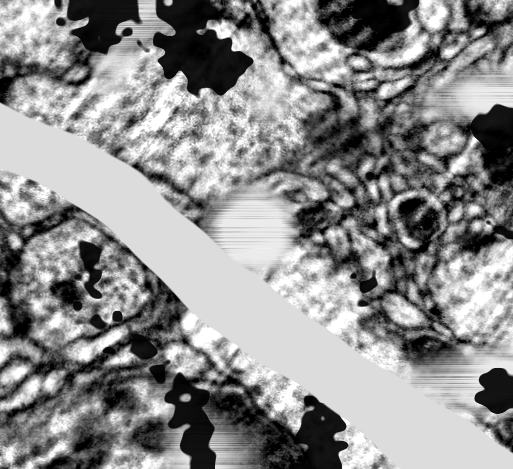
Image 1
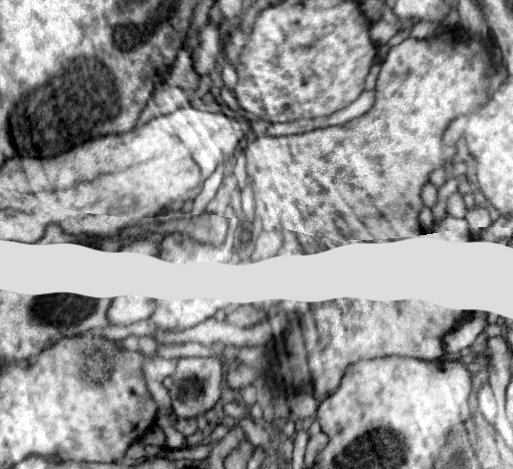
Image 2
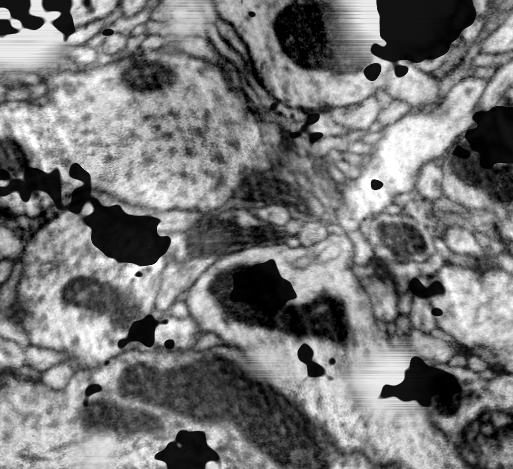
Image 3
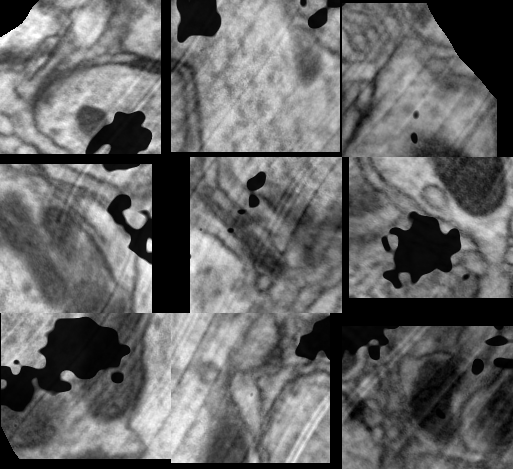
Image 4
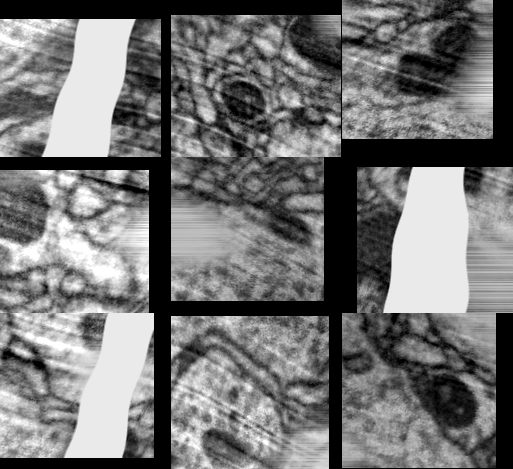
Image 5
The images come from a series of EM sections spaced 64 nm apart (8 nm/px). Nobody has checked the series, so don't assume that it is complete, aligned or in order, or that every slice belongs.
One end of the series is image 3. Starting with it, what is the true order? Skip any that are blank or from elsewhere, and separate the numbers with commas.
3, 5, 4, 1, 2

